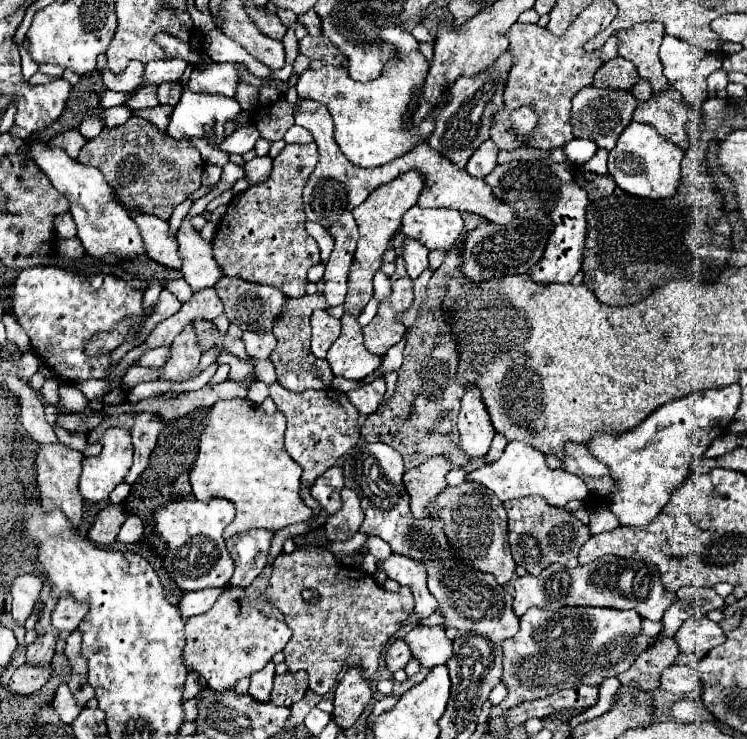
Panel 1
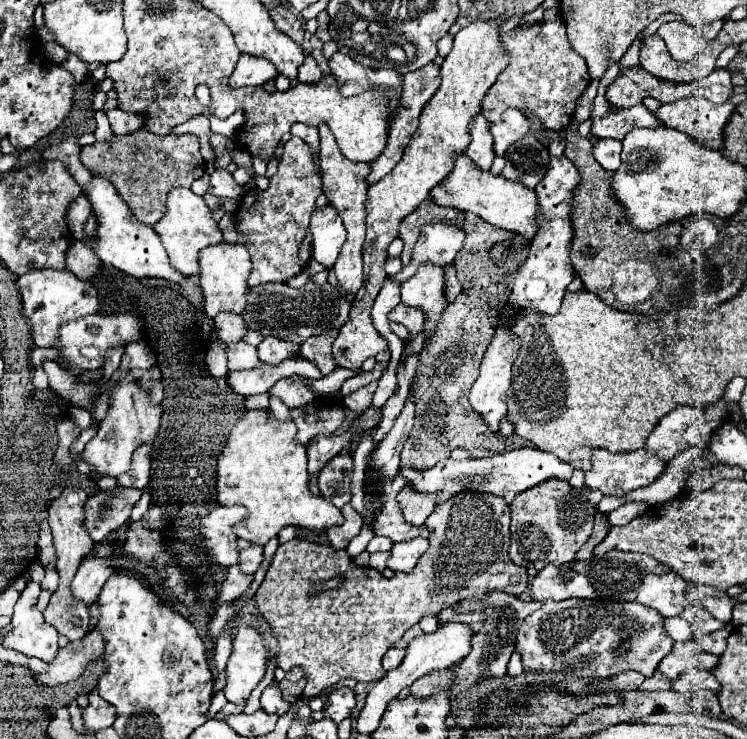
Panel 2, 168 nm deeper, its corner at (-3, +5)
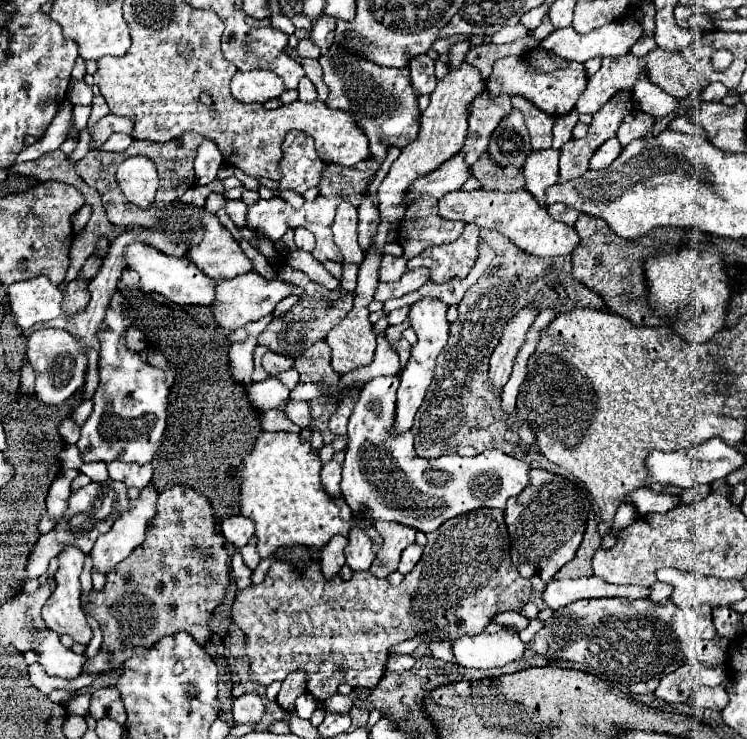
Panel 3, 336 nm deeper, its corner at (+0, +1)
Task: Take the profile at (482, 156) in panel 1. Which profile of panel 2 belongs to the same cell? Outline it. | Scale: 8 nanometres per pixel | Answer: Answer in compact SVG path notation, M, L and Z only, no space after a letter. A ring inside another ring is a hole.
M476 115L476 119L472 121L470 127L470 145L466 147L466 155L480 167L480 169L490 169L492 161L494 161L494 139L490 133L490 123L482 117Z

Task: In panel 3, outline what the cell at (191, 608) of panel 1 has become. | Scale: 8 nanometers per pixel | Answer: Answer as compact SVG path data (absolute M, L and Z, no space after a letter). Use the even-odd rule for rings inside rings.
M235 553L231 557L231 575L233 575L235 585L237 585L239 591L251 585L251 569L245 567L245 563L243 563L243 559L241 559L239 553Z

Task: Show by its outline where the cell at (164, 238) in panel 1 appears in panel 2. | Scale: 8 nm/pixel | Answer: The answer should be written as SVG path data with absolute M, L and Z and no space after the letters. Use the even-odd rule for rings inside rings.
M176 187L168 193L166 213L158 223L152 225L152 229L162 239L162 245L168 251L172 267L176 267L176 271L180 271L182 275L198 275L198 259L196 259L198 251L204 249L206 245L222 241L222 233L218 229L218 223L212 219L206 201L184 187Z

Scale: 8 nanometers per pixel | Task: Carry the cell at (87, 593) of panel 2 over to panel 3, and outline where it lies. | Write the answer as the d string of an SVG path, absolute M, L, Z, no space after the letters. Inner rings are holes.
M153 485L141 489L139 497L137 499L131 499L129 501L129 509L121 513L121 519L117 519L111 529L103 535L99 535L93 551L91 551L91 557L93 557L93 567L103 571L103 573L109 573L117 563L121 563L129 553L133 553L133 549L137 545L141 545L145 541L145 533L147 533L147 527L151 523L151 519L155 517L155 507L157 507L157 489Z

